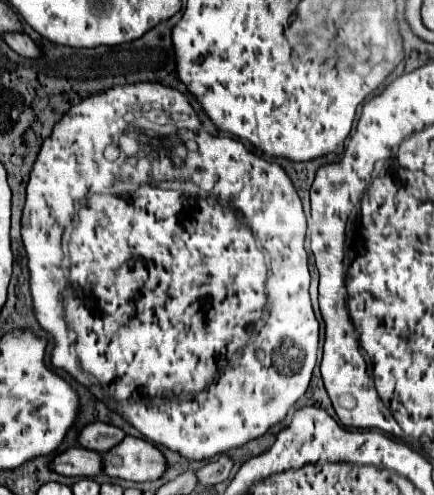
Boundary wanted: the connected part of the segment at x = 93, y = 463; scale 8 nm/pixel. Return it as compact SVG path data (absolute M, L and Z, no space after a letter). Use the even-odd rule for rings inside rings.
M69 447L51 461L49 469L65 477L93 477L101 473L101 453L83 447Z

